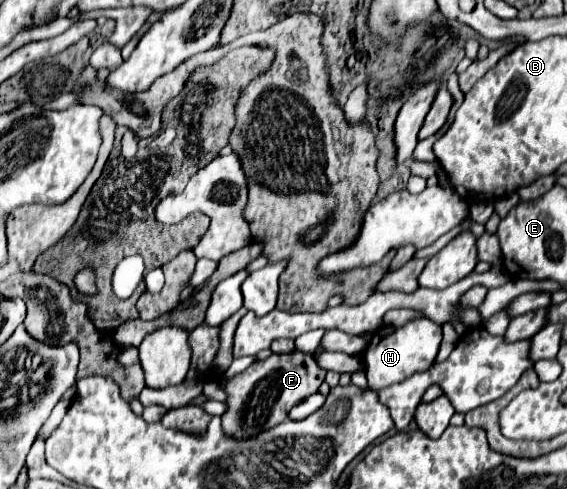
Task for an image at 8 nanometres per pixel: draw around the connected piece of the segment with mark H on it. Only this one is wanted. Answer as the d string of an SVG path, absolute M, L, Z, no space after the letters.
M414 319L402 327L384 325L384 327L376 329L370 337L368 349L364 351L368 387L374 391L380 391L380 389L386 389L394 383L400 383L408 377L412 377L414 373L430 369L438 355L440 341L442 341L442 325L438 325L430 319Z

